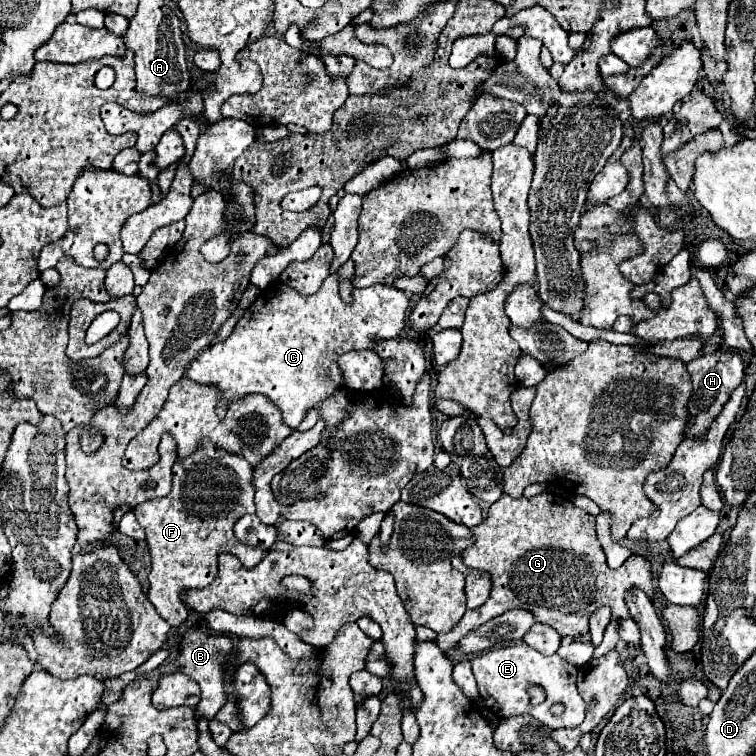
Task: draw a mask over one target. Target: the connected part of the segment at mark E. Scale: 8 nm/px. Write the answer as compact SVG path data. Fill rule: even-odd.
M515 643L515 645L491 649L479 657L475 657L471 661L471 665L473 665L473 675L477 679L477 685L479 685L479 695L485 703L485 707L491 713L495 713L497 717L513 717L513 715L521 715L521 713L531 713L535 719L539 719L543 725L547 725L551 729L577 727L585 717L587 707L585 707L585 703L577 691L577 685L575 685L577 667L567 663L559 655L545 657L525 643ZM531 685L543 687L543 691L547 695L543 703L531 705L529 693L527 693L527 689ZM555 703L563 705L561 715L551 713L551 707Z

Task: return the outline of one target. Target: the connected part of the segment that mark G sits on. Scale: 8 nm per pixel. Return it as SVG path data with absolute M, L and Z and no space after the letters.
M541 493L531 499L503 495L489 507L487 519L471 527L471 533L475 543L463 549L461 557L467 567L491 575L491 597L479 609L465 611L455 629L437 637L437 645L443 651L453 649L469 631L515 607L527 609L537 623L551 625L563 637L583 637L589 633L591 613L601 605L613 609L613 619L629 617L625 593L631 587L653 597L649 561L633 555L619 569L609 569L595 535L595 517L553 493Z

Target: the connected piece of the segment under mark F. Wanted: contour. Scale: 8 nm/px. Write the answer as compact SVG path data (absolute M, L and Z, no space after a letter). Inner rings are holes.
M211 445L207 449L199 447L189 457L175 461L173 489L169 495L155 499L155 501L145 501L133 511L141 527L145 527L147 531L147 545L151 553L151 573L149 573L151 589L147 597L155 605L157 613L171 627L179 627L181 623L185 623L187 613L189 613L187 605L181 601L181 591L209 585L217 575L217 555L219 553L237 555L247 569L255 567L255 563L261 561L263 549L243 545L233 533L233 525L239 517L243 517L245 513L255 513L255 503L253 503L255 489L251 485L251 479L253 479L253 467L243 457L225 453L225 449L217 449Z

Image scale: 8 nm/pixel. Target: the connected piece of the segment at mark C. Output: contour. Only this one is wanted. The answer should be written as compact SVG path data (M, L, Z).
M347 261L337 273L329 275L327 281L323 281L315 295L309 297L283 283L269 285L257 295L255 303L237 321L227 341L203 349L197 359L191 361L191 365L187 367L187 377L199 385L215 385L220 391L221 398L216 406L219 419L225 417L232 401L249 393L257 393L273 401L283 415L283 423L295 429L311 407L319 405L319 401L329 397L335 389L343 387L343 375L337 369L339 355L353 349L371 349L381 339L399 337L399 333L407 327L407 293L395 289L393 285L371 285L367 289L353 289L353 303L345 305L339 297L339 279L349 277L351 273L355 273L355 265L353 261Z

